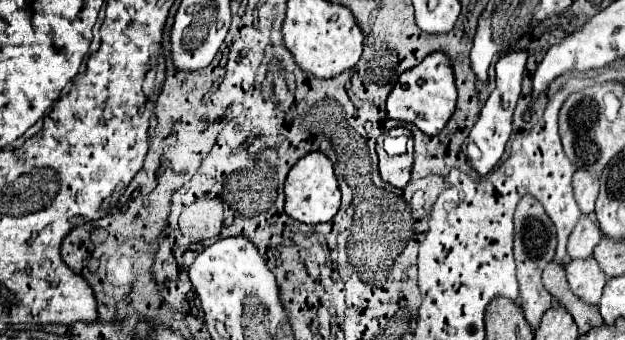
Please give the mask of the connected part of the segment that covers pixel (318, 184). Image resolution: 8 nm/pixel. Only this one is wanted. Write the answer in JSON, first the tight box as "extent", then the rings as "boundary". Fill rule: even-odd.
{"extent":[285,151,341,223],"boundary":[[[313,151],[301,157],[289,171],[285,181],[285,213],[301,223],[325,223],[331,221],[339,209],[341,193],[337,187],[337,177],[333,173],[333,163],[321,151]]]}

